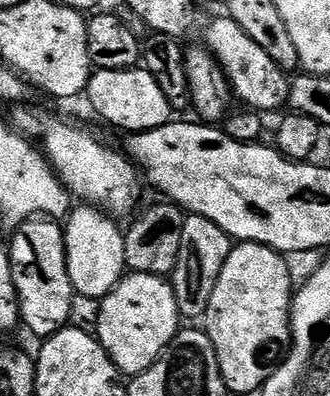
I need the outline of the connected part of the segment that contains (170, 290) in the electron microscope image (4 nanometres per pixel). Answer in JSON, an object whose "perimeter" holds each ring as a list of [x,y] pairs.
{"perimeter":[[[127,272],[117,287],[107,297],[101,298],[96,336],[119,373],[133,379],[148,371],[148,367],[152,367],[158,356],[174,342],[174,336],[180,331],[178,321],[180,314],[176,307],[174,286],[167,278]]]}

